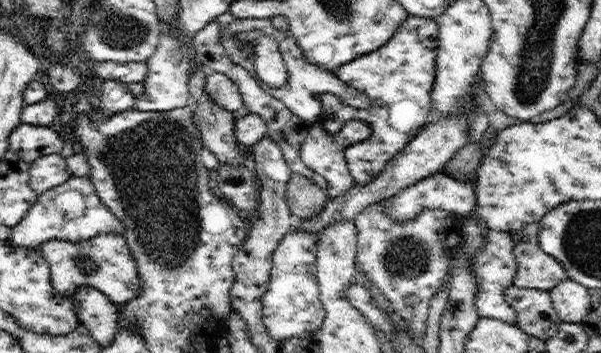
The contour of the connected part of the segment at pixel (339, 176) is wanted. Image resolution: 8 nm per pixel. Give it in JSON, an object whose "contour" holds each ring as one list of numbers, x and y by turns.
{"contour":[[360,119,348,121,342,130,336,134,329,134,319,121,310,124,306,140,300,149,300,156,307,164,307,167,310,167,327,180,328,189,326,191,328,201,333,198,338,198,338,195,341,195,356,185,351,172,348,170,348,163,344,151,349,144,367,139,370,131,371,128,368,126,368,123]]}

